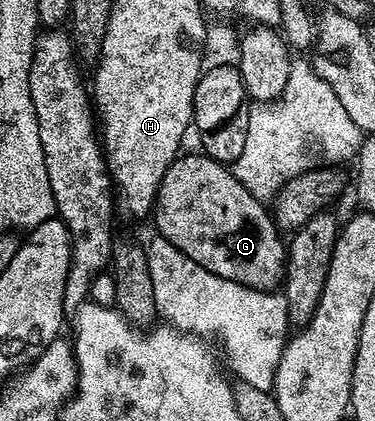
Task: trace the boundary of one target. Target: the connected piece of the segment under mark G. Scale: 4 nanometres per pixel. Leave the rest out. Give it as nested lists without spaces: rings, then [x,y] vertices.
[[[205,153],[197,154],[183,154],[176,158],[164,173],[152,210],[152,218],[154,217],[154,223],[158,226],[157,234],[183,251],[189,259],[197,261],[204,269],[216,273],[225,282],[240,283],[251,292],[270,291],[277,283],[279,286],[286,273],[287,244],[267,204],[248,193],[248,189],[244,189],[244,185],[227,164],[218,163]]]

